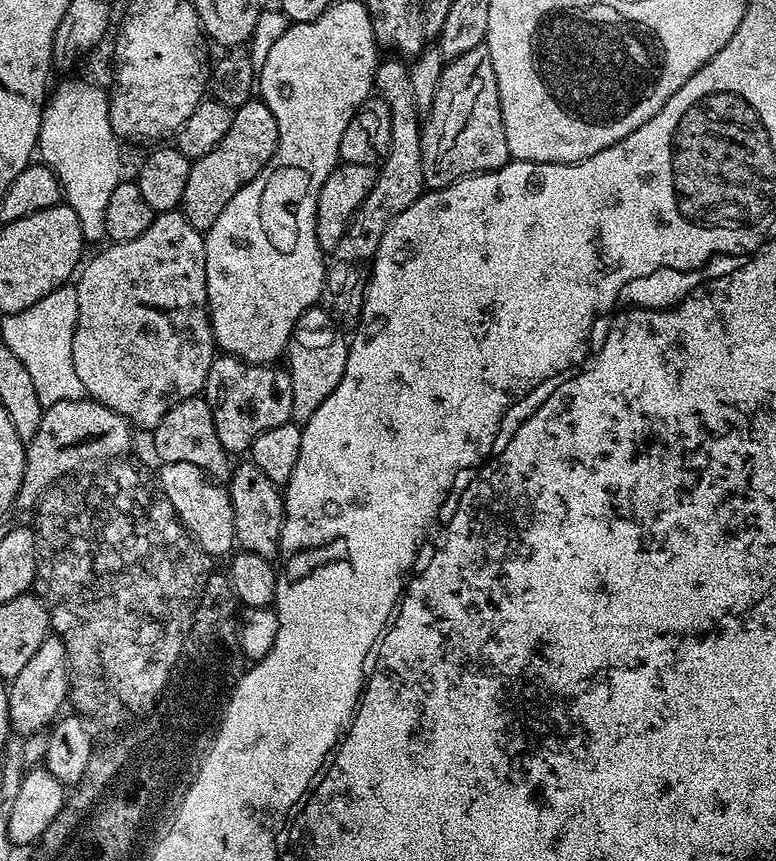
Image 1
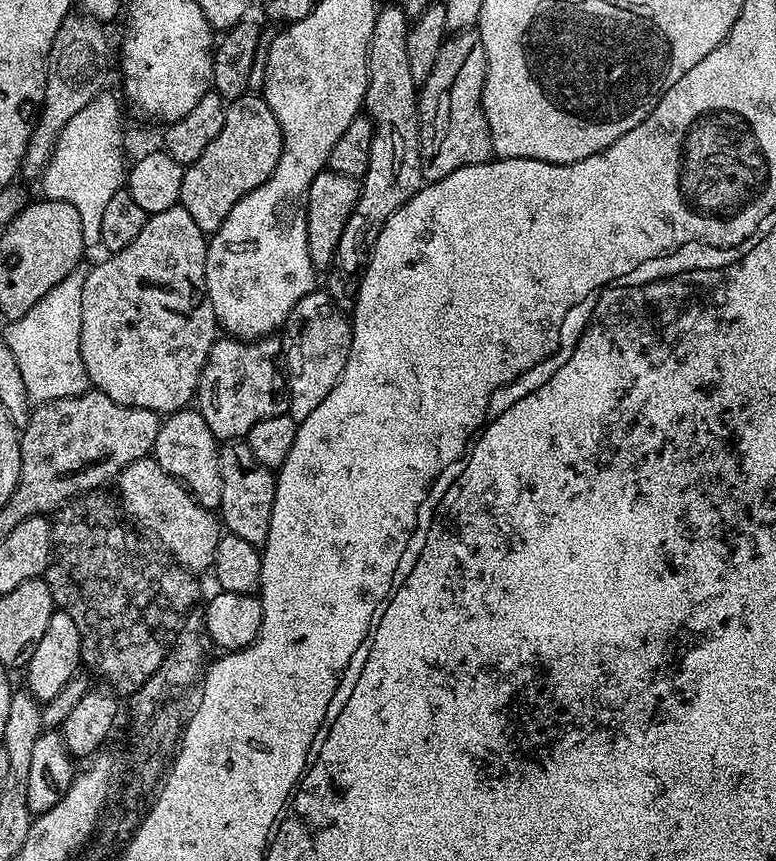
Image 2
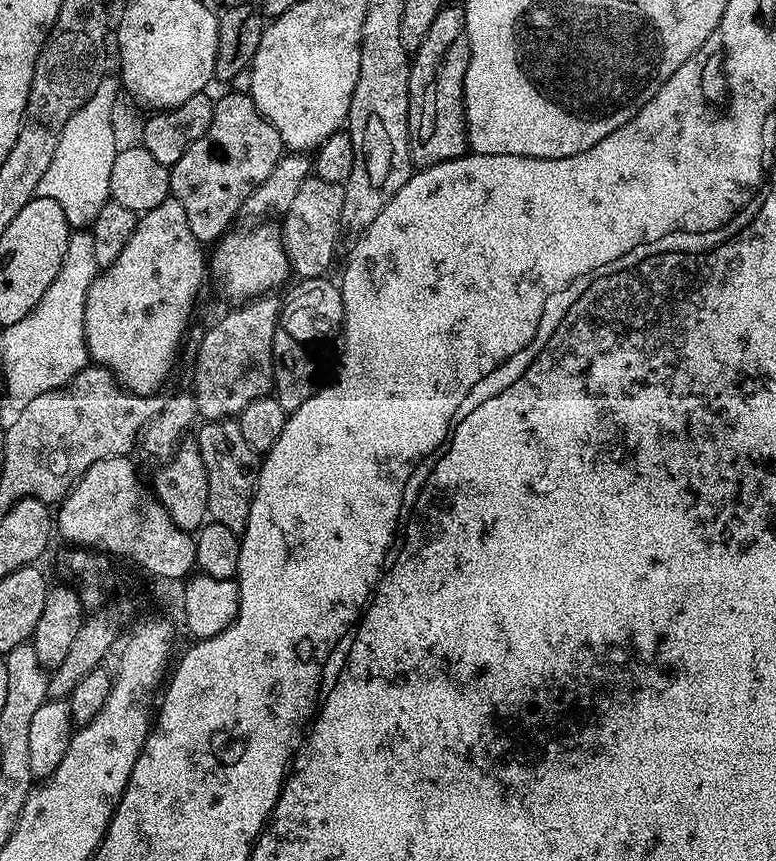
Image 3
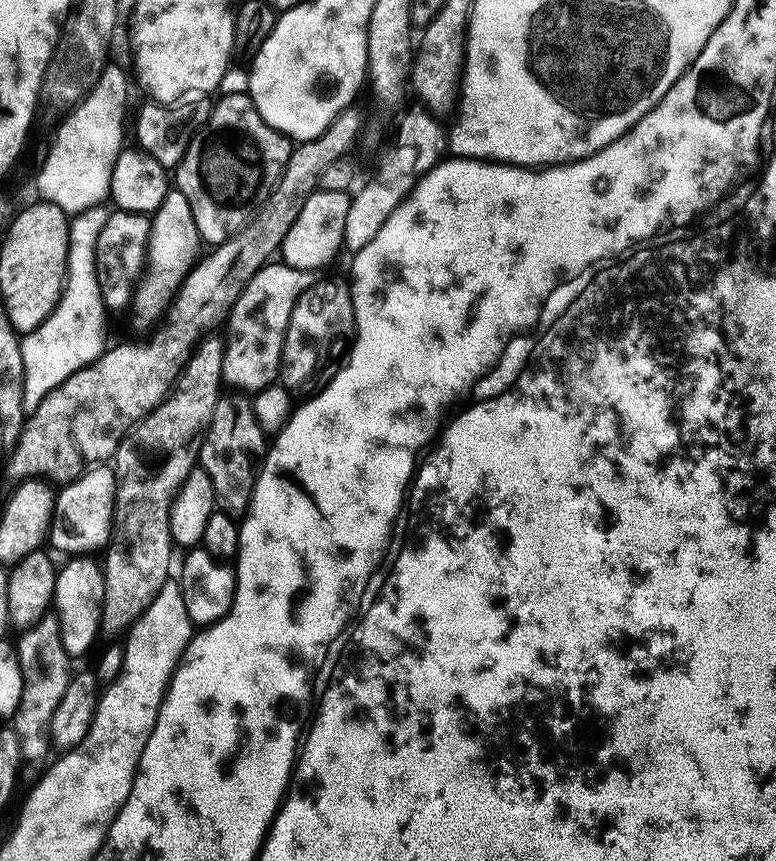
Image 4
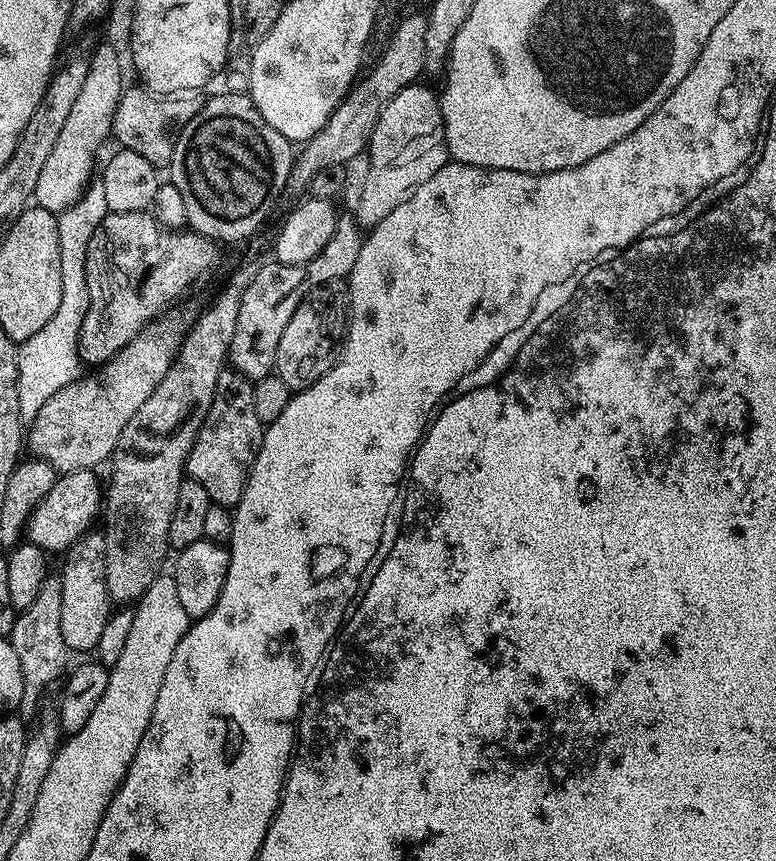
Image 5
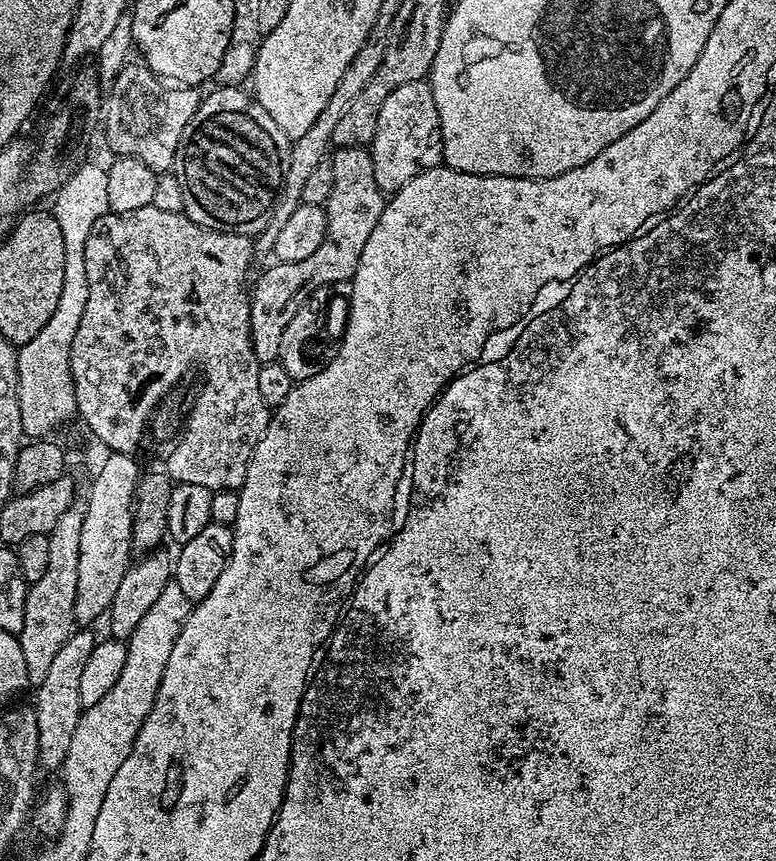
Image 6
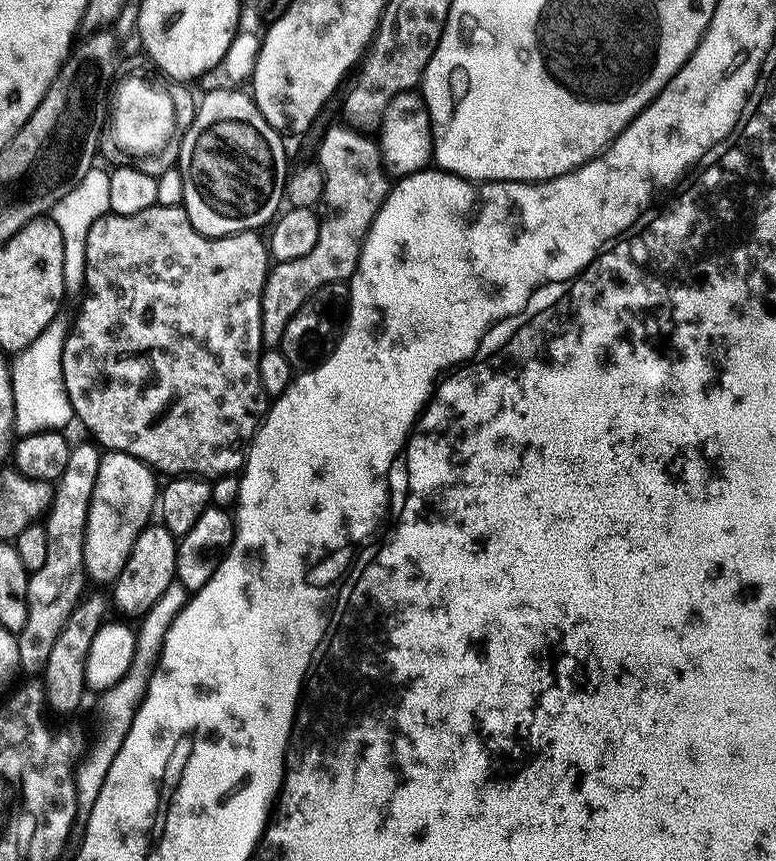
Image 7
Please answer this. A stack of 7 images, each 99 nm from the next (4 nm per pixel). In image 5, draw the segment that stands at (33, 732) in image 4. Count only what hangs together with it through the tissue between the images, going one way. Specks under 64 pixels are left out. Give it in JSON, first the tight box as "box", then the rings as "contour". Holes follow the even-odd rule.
{"box":[10,575,70,717],"contour":[[[49,575],[48,579],[44,581],[44,586],[38,594],[38,598],[28,609],[17,615],[16,625],[12,628],[10,639],[14,646],[14,654],[18,654],[18,662],[22,666],[24,693],[18,708],[19,711],[25,712],[25,714],[23,713],[25,717],[32,716],[36,712],[36,703],[39,702],[40,695],[56,679],[59,681],[69,667],[70,649],[62,638],[62,590],[60,589],[59,575]]]}

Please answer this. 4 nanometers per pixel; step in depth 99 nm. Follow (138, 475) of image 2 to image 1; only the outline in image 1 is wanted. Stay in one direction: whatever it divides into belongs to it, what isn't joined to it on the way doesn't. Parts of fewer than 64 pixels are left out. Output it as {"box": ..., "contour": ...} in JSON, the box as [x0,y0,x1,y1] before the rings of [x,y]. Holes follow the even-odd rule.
{"box":[159,462,237,558],"contour":[[[190,462],[161,463],[159,467],[161,488],[159,491],[163,499],[170,502],[181,526],[205,554],[213,558],[224,555],[227,557],[237,547],[234,506],[228,497],[227,487],[202,470],[198,470],[198,466],[192,466]]]}

